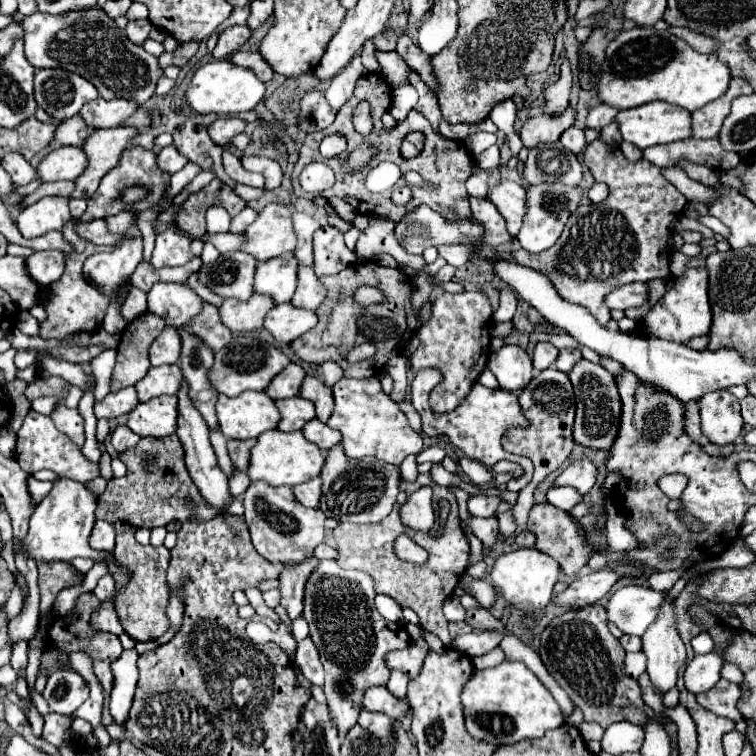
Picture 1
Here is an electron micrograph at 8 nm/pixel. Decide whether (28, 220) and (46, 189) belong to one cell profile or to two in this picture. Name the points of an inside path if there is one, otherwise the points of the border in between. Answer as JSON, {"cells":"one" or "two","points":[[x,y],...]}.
{"cells":"two","points":[[24,207],[32,205],[33,203],[36,203],[37,201],[40,201],[41,199],[44,199],[48,196],[61,196],[69,198]]}

